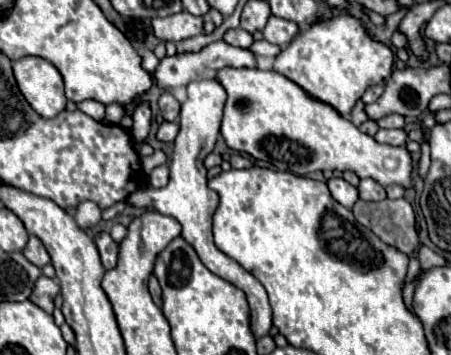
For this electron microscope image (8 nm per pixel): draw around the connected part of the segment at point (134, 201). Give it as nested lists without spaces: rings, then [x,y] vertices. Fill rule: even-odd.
[[[204,79],[204,81],[192,81],[188,83],[188,97],[182,103],[180,111],[180,131],[174,141],[174,153],[170,157],[170,183],[162,189],[136,189],[136,193],[128,195],[128,205],[136,209],[154,209],[162,215],[174,217],[182,225],[182,239],[194,247],[198,253],[200,261],[218,277],[230,281],[238,289],[242,289],[248,297],[250,303],[250,327],[254,337],[264,337],[270,327],[272,327],[272,309],[268,305],[268,295],[266,289],[234,259],[224,255],[216,245],[214,245],[214,235],[212,235],[212,217],[218,207],[218,193],[208,189],[208,171],[204,167],[206,155],[212,153],[218,133],[220,133],[220,121],[222,121],[222,107],[226,101],[226,93],[222,85],[214,79]]]

